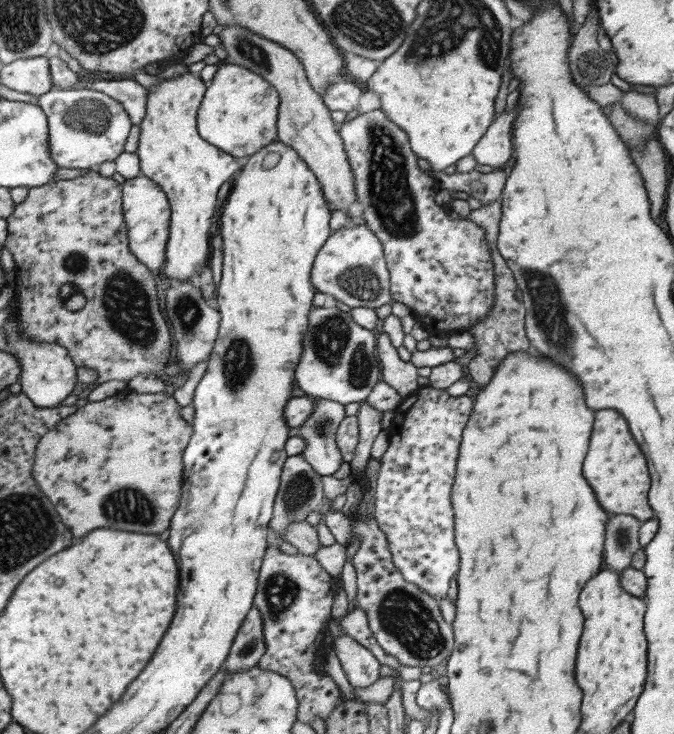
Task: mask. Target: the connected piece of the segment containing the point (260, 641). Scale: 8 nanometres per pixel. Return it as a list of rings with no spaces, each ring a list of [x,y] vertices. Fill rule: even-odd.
[[[251,605],[235,633],[222,665],[232,673],[255,667],[265,652],[264,646],[262,618],[256,606]]]

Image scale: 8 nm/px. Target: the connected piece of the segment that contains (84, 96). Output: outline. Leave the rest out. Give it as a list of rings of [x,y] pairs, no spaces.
[[[51,88],[37,95],[36,101],[46,116],[49,156],[59,168],[96,168],[101,162],[115,160],[123,152],[131,124],[119,101],[90,88]]]

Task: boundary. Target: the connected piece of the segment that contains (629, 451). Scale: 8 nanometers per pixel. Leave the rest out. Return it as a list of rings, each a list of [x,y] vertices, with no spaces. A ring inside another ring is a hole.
[[[613,409],[595,411],[589,448],[583,460],[583,478],[593,488],[593,494],[605,512],[613,512],[613,515],[627,514],[641,521],[653,518],[653,512],[647,506],[645,498],[649,490],[649,474],[645,468],[645,458],[639,452],[633,438],[629,436],[625,419]],[[625,472],[639,472],[639,474],[625,474]]]

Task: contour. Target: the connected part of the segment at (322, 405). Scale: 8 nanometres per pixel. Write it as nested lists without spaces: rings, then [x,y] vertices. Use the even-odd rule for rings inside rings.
[[[323,398],[313,399],[313,403],[315,404],[311,412],[297,428],[297,436],[304,440],[301,454],[303,460],[308,462],[317,474],[327,476],[333,474],[344,462],[335,444],[335,431],[344,417],[343,405]]]

